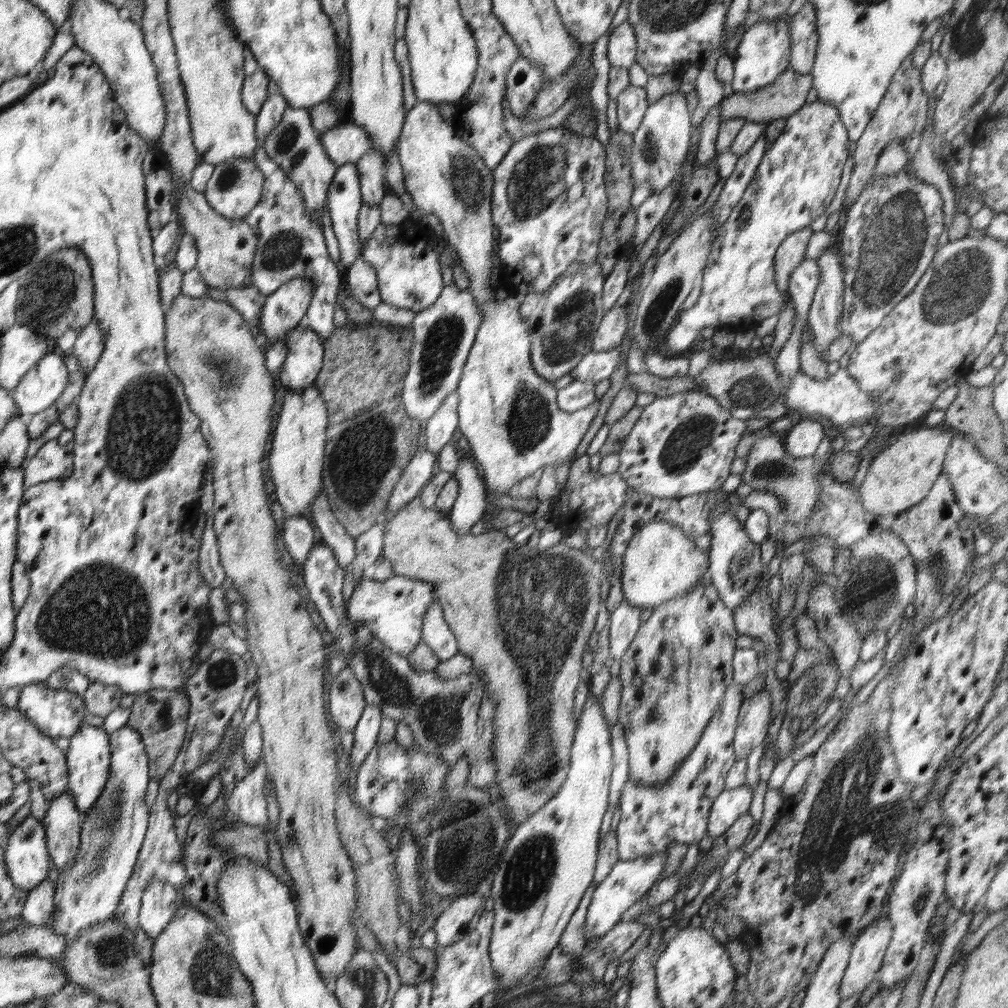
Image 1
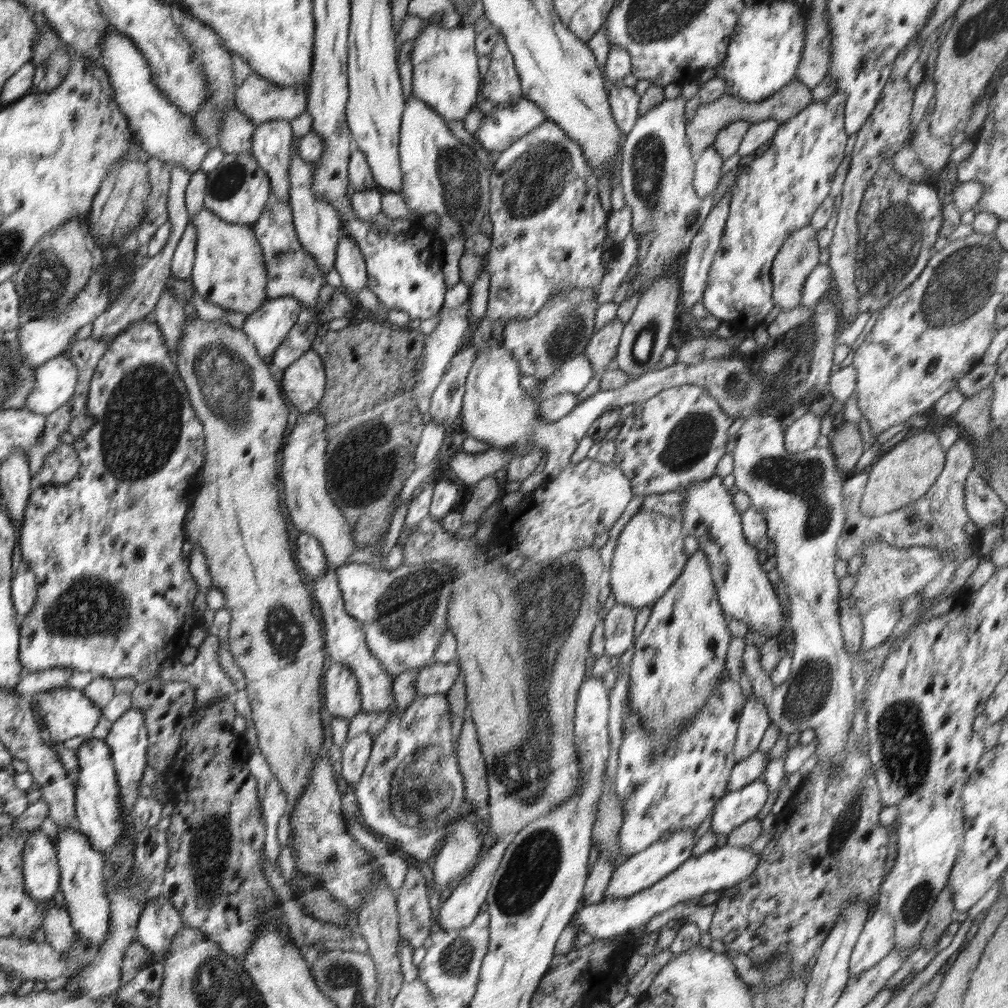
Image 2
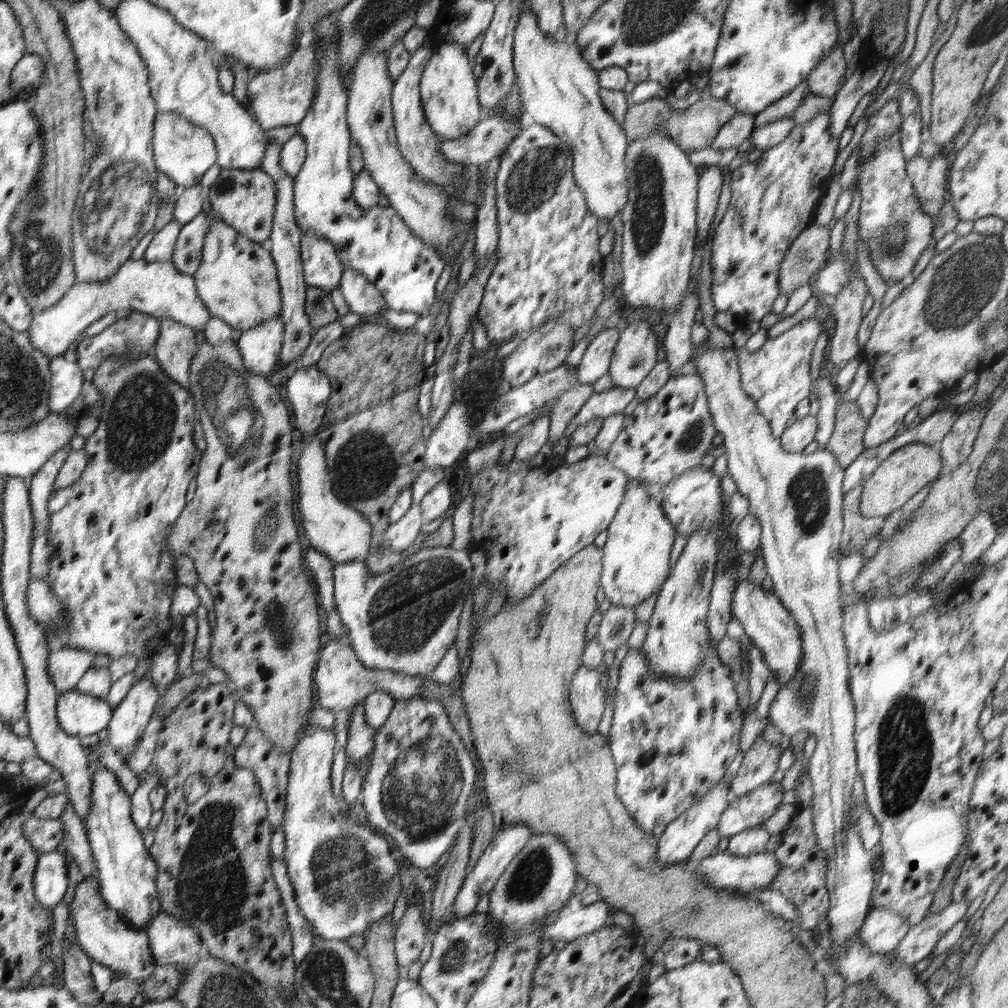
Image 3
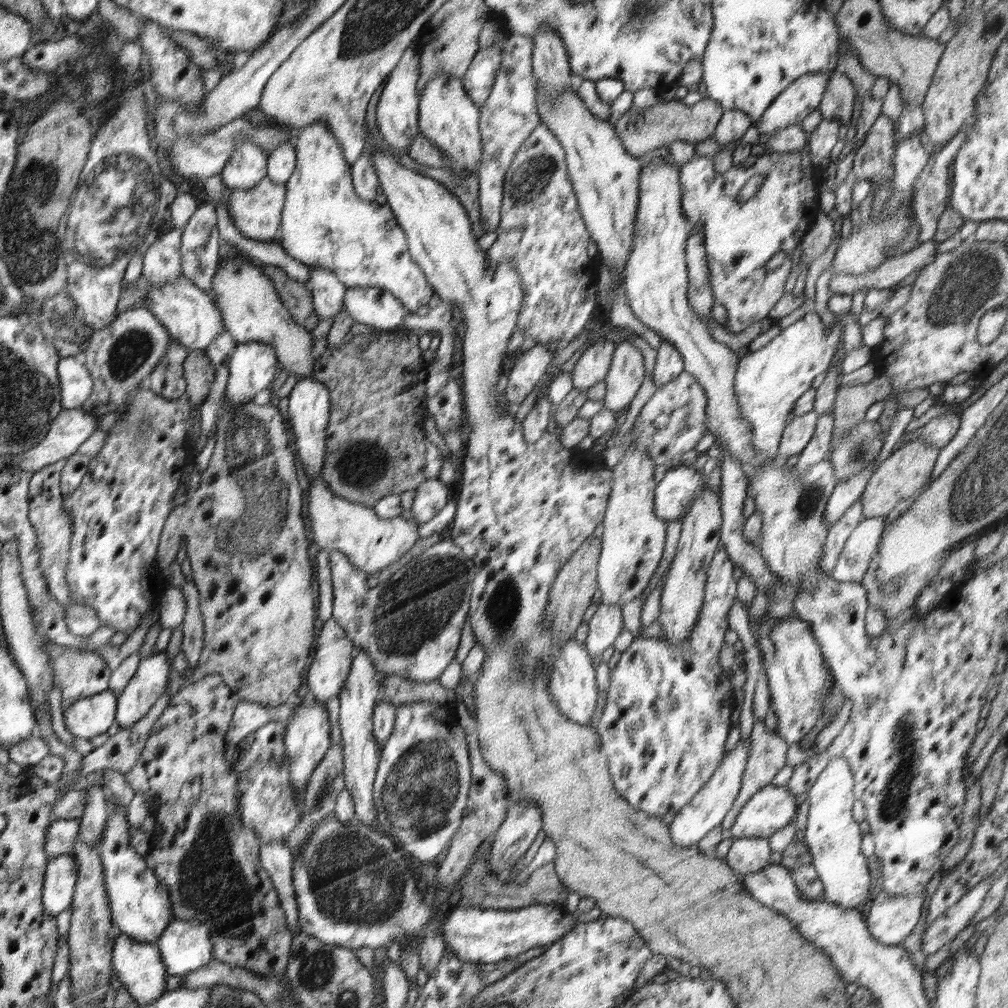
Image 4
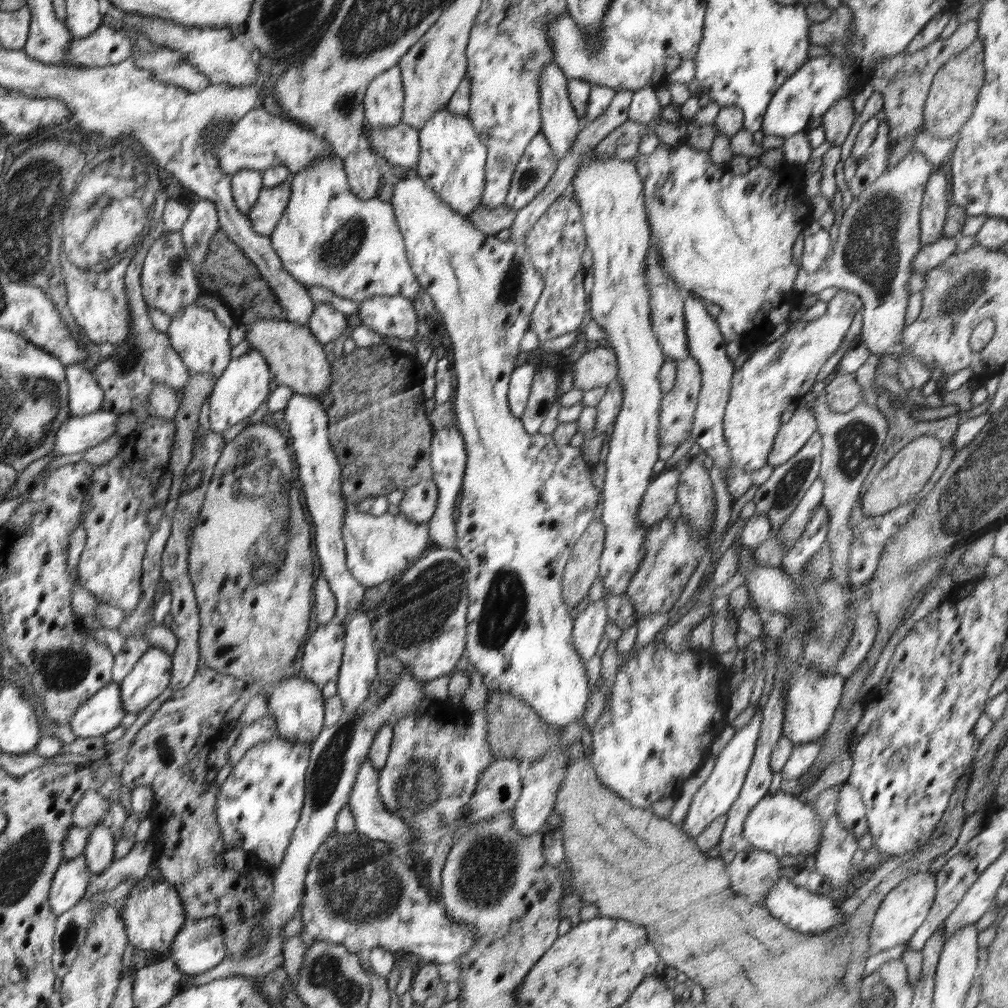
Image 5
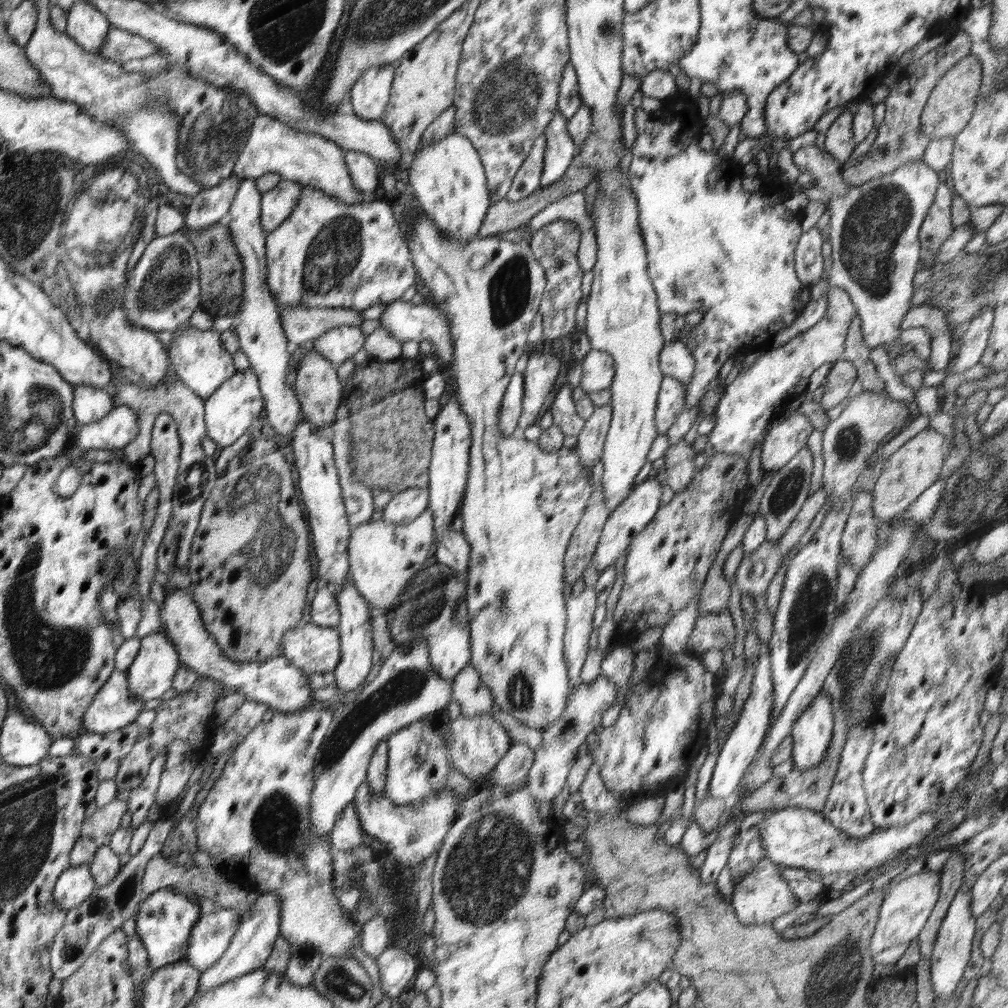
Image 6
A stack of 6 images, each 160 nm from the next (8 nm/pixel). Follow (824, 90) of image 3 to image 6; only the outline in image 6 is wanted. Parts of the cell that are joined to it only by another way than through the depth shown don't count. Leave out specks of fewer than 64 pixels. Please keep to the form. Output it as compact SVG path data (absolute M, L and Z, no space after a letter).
M847 108L832 123L825 137L824 149L832 155L832 158L843 166L857 145L853 139L853 115Z

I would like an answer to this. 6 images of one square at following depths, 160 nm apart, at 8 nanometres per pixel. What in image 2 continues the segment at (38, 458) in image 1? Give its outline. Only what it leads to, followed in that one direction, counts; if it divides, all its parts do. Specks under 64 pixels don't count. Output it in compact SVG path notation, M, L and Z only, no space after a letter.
M62 443L46 458L42 471L36 477L32 477L30 490L36 491L49 483L56 486L67 484L78 475L79 469L80 460L73 445Z

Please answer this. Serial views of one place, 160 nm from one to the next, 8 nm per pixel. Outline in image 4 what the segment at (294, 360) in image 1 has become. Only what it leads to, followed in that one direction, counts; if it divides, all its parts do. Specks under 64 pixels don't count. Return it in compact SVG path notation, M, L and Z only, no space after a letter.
M314 378L298 380L289 393L288 416L296 437L295 448L304 465L304 472L310 481L320 477L324 469L324 450L326 449L326 427L329 425L331 404L326 386Z

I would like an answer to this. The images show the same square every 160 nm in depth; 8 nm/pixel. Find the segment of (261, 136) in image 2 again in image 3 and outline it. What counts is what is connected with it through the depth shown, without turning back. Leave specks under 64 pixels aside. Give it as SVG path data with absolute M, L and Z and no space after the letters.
M267 140L261 169L274 179L277 190L273 225L266 246L277 266L277 277L282 293L283 307L280 315L285 327L281 353L279 354L279 365L286 366L294 360L300 363L300 357L306 350L314 330L311 328L309 318L304 310L308 286L303 277L303 262L301 261L302 232L299 226L296 226L296 217L294 216L293 177L281 169L281 164L279 164L281 150L282 144L274 143L274 140Z

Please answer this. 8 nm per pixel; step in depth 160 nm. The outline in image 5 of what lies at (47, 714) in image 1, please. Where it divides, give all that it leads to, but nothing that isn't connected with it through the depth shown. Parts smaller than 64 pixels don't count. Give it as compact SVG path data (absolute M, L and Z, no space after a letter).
M111 681L79 706L71 718L71 730L76 737L103 736L118 727L126 711L120 700L120 685Z

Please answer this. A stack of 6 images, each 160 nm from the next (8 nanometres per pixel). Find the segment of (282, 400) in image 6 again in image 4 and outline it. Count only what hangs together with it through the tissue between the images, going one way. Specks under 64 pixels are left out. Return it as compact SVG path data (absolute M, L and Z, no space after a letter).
M239 140L219 175L228 189L248 190L267 176L268 157L256 143Z

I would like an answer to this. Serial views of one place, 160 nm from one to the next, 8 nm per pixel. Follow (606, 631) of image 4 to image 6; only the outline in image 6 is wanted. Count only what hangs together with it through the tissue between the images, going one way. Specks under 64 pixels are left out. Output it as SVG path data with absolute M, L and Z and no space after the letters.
M586 588L578 596L568 596L566 605L566 628L563 636L564 664L568 667L568 680L571 688L582 683L581 668L590 648L588 640L594 618L594 610L598 606L595 590Z

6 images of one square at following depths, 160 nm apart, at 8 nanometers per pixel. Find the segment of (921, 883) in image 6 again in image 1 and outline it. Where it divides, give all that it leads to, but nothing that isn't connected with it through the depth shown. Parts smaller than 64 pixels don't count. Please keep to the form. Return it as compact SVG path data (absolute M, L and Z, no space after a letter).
M887 915L877 918L854 938L850 959L840 986L840 1000L861 994L882 967L892 937Z

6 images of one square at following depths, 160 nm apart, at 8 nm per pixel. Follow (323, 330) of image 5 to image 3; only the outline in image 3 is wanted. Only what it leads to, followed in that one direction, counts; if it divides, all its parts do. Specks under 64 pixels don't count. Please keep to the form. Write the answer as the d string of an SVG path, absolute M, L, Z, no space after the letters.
M302 232L301 261L303 277L308 287L315 286L327 292L338 287L343 266L333 244L315 232Z

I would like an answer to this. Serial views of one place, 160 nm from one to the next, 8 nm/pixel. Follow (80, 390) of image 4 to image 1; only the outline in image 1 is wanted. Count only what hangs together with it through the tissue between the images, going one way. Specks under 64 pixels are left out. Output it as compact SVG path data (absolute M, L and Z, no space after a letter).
M56 352L49 353L23 377L23 380L12 390L12 396L19 407L19 414L33 416L52 406L68 384L69 374L64 360L56 356Z

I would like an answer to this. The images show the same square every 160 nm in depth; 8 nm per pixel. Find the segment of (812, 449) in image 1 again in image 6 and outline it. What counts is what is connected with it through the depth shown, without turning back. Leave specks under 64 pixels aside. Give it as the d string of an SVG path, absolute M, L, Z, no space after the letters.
M798 412L770 428L763 440L763 471L783 468L802 448L807 447L808 436L814 430L805 415Z

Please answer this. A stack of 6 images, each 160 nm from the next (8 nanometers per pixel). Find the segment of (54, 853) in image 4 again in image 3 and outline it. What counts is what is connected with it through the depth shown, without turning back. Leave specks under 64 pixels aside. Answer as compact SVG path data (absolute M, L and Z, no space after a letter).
M36 815L24 820L24 832L38 854L59 850L63 844L64 821L41 819Z

